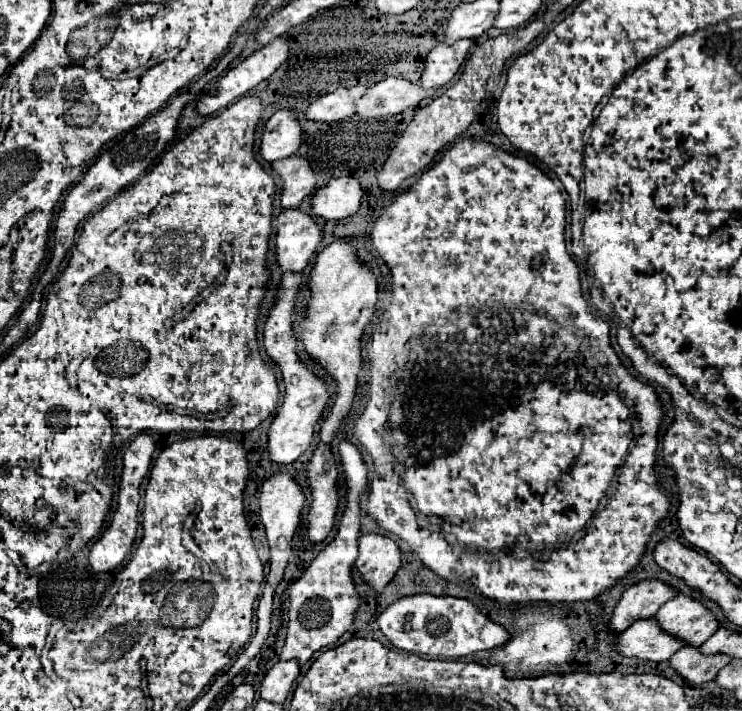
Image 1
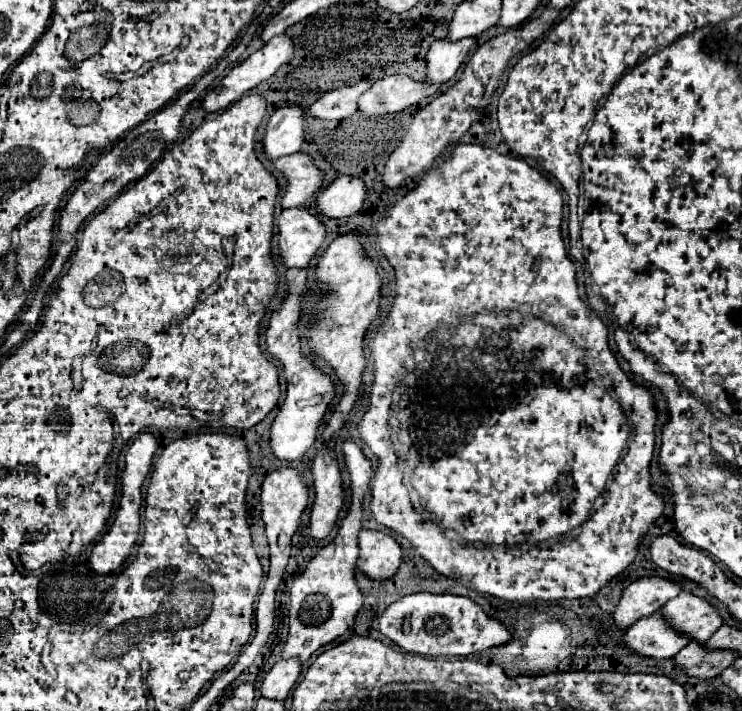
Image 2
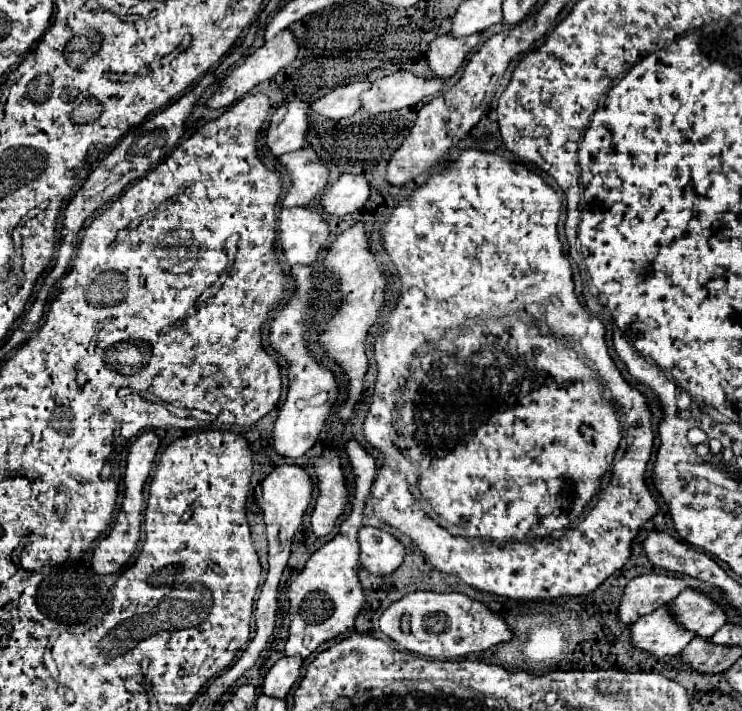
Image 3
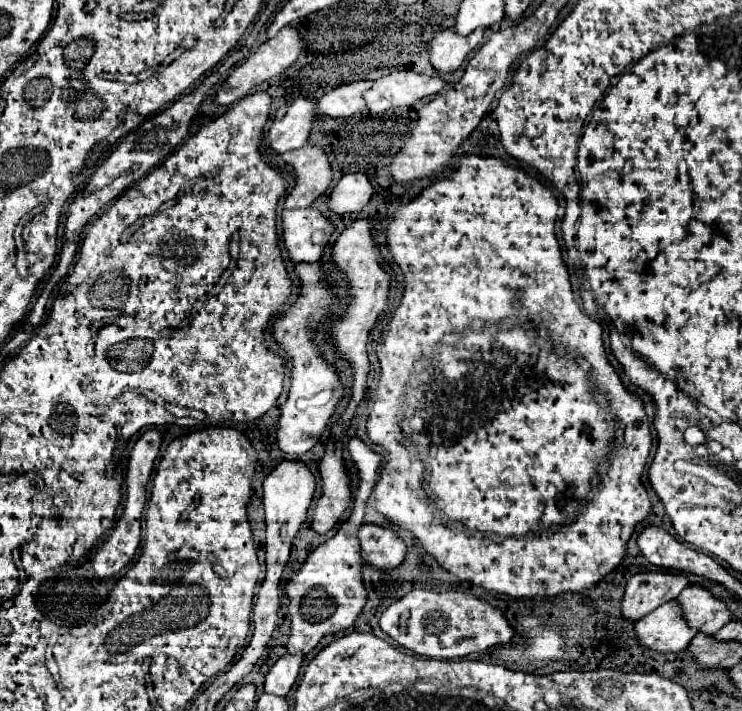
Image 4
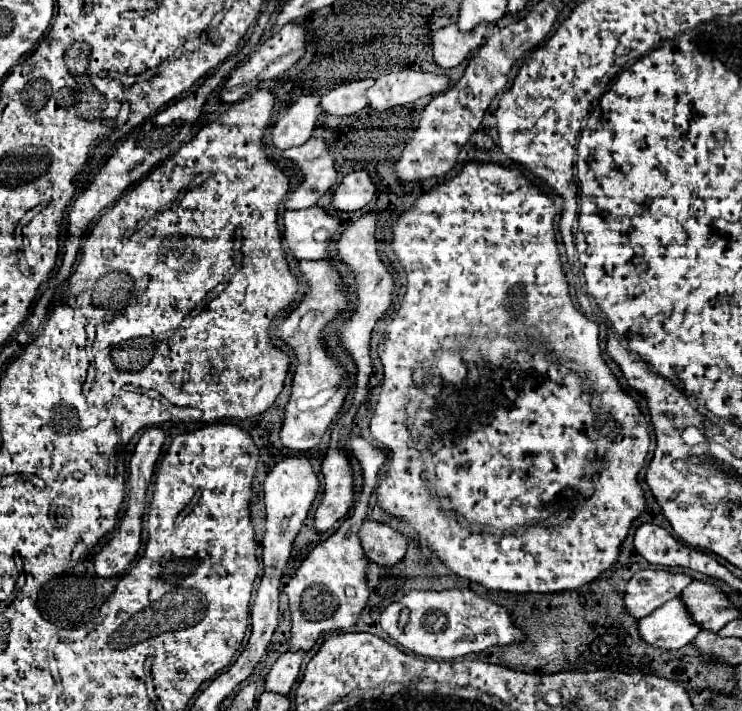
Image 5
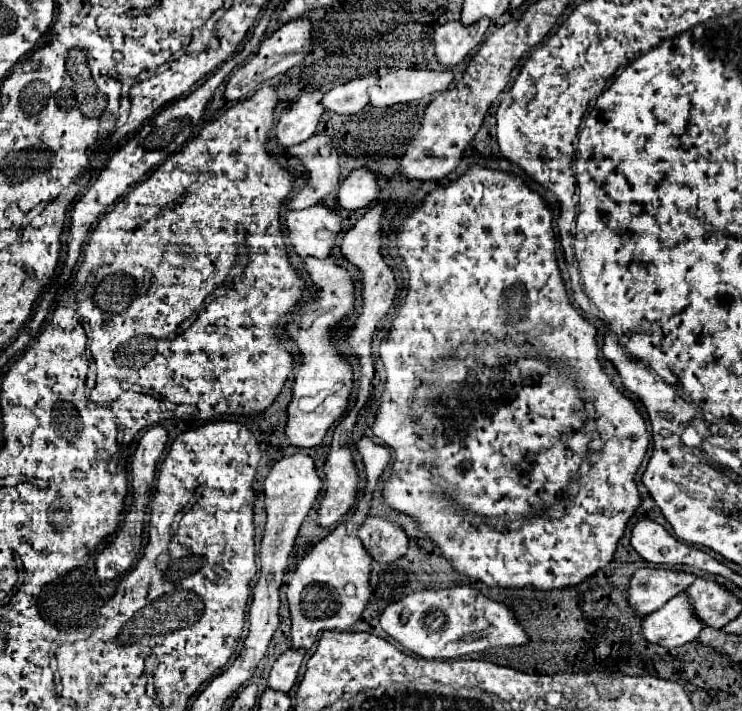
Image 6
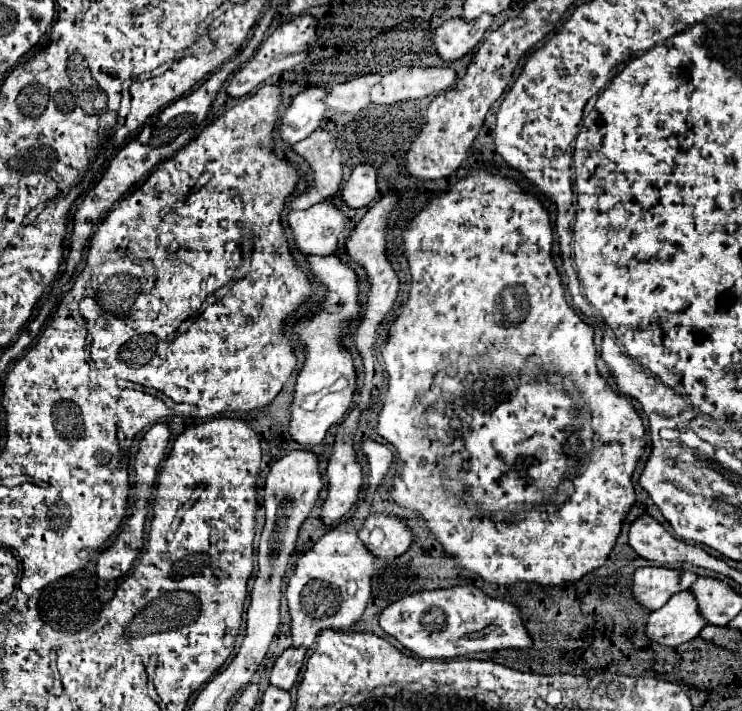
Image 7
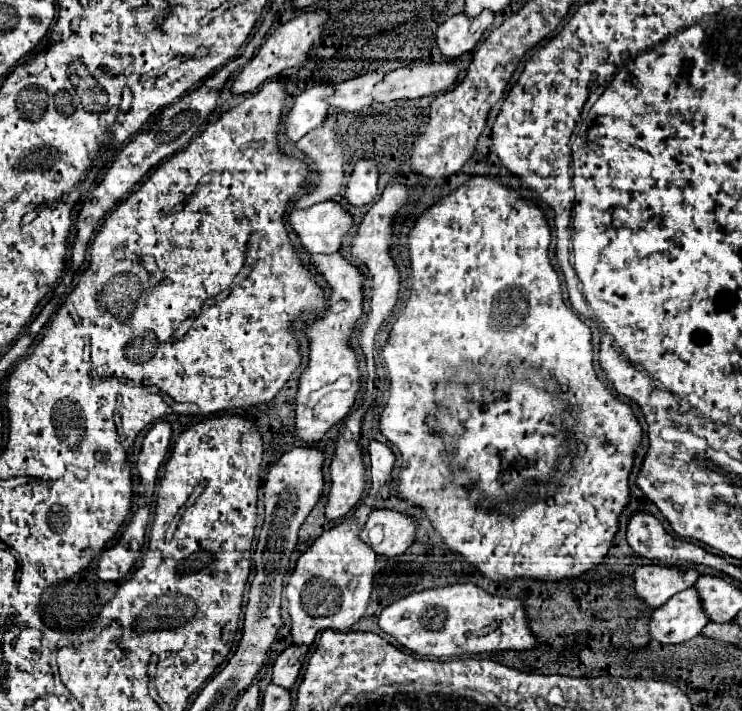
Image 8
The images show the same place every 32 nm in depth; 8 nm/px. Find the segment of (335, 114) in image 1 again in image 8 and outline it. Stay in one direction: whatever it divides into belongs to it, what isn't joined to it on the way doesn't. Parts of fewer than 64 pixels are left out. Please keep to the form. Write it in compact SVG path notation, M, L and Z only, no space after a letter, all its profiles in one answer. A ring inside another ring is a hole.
M374 70L366 72L362 76L344 80L342 84L336 84L334 96L328 98L328 104L332 108L344 110L344 112L358 112L372 104L372 88L376 82L384 78L384 72Z

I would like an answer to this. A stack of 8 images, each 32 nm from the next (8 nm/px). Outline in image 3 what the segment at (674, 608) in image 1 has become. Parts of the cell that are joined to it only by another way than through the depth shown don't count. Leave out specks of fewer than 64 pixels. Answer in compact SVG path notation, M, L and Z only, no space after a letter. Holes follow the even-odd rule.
M686 588L670 602L676 618L692 632L702 638L712 638L712 634L726 624L726 610L710 600L704 592Z

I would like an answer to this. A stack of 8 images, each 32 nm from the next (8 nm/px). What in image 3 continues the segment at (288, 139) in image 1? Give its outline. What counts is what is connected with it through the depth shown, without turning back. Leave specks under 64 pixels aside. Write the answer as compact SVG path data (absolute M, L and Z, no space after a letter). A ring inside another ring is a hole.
M294 100L286 106L280 106L274 112L266 134L266 144L274 156L282 156L304 146L310 130L310 112L312 104L302 100Z

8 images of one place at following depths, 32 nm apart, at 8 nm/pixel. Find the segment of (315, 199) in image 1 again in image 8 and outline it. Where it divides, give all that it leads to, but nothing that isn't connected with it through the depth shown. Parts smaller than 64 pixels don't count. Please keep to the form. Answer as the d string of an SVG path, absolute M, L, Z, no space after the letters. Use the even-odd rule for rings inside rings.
M358 160L348 188L346 188L346 200L354 206L370 204L378 198L378 166L374 160Z

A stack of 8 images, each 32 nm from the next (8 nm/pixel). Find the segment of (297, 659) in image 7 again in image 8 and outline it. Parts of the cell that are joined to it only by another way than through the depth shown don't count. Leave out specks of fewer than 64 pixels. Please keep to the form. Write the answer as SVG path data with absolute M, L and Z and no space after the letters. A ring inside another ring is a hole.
M290 644L274 662L274 670L272 670L272 682L284 688L292 688L300 668L304 664L304 658L308 654L308 646L306 644Z

